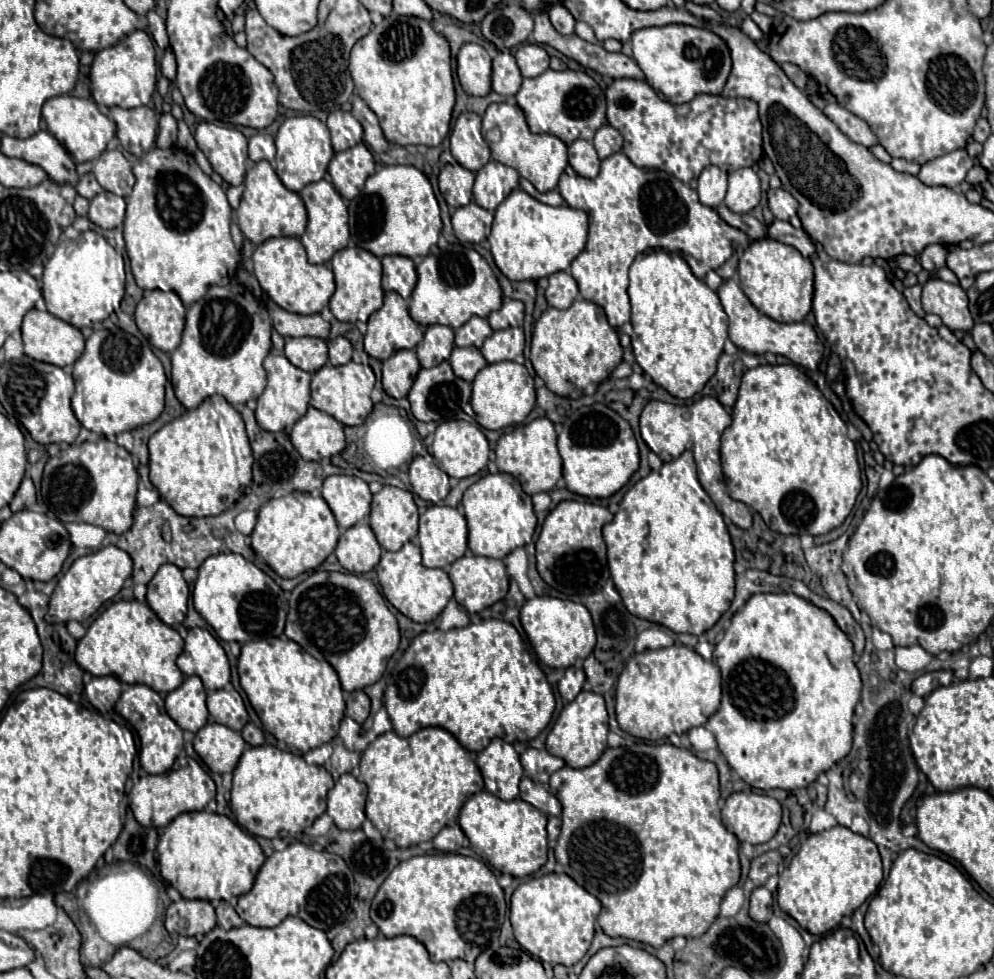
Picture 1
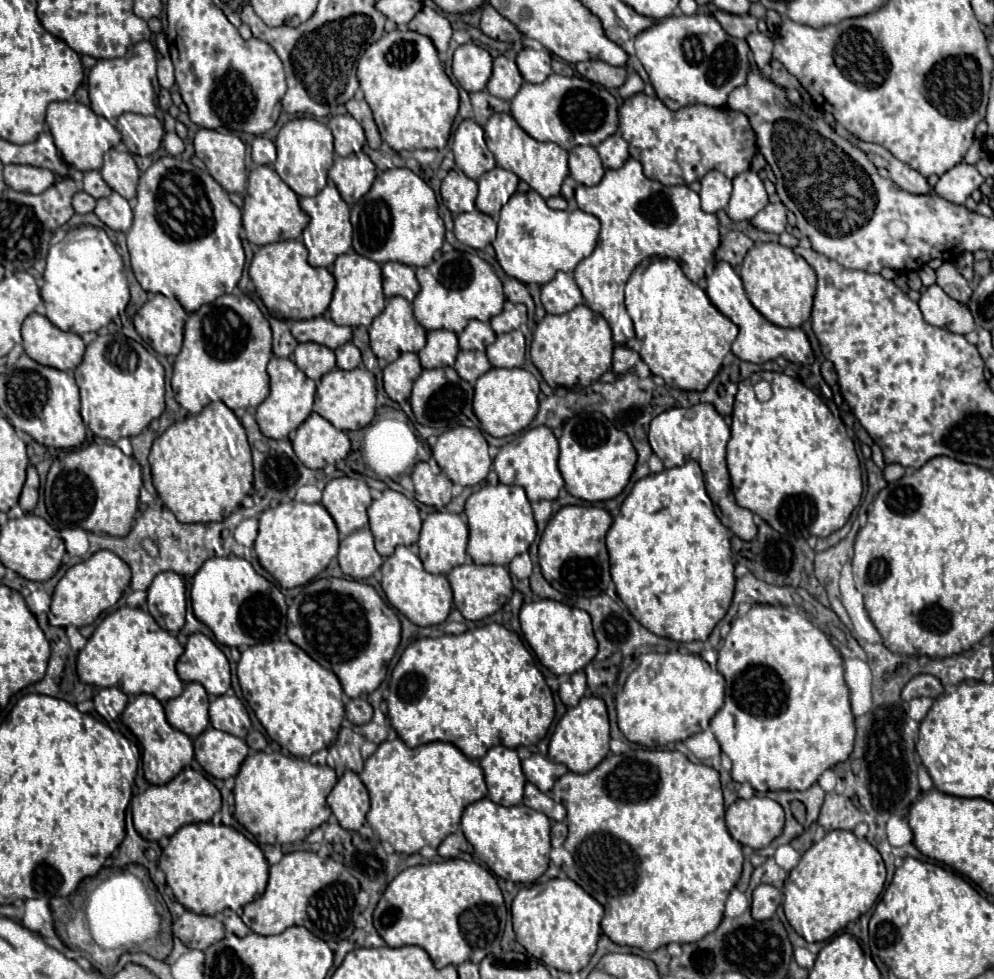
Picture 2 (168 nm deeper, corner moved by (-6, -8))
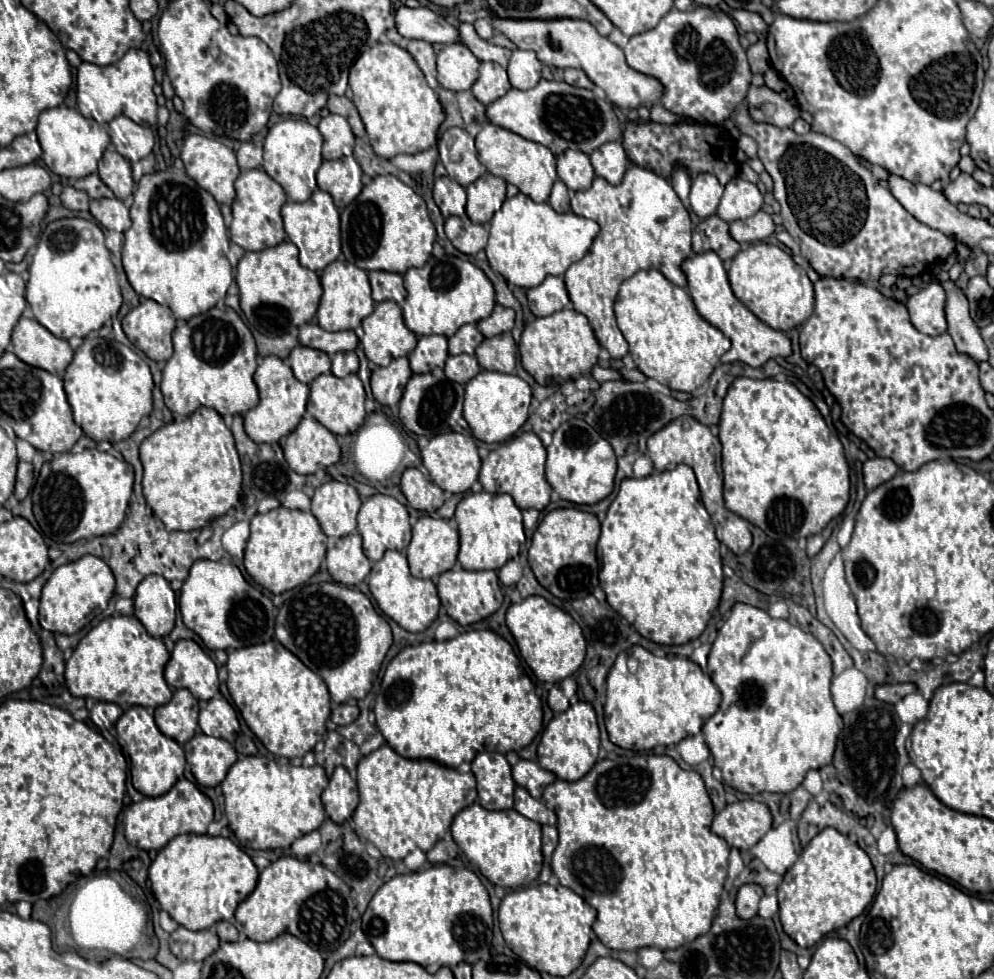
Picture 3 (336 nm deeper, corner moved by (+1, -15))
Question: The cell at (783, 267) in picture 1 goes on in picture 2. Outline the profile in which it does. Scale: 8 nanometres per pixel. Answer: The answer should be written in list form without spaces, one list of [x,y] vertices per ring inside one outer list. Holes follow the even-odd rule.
[[[764,242],[752,246],[740,266],[740,278],[744,282],[748,300],[772,324],[782,328],[798,328],[810,318],[816,292],[816,272],[792,248],[778,242]]]

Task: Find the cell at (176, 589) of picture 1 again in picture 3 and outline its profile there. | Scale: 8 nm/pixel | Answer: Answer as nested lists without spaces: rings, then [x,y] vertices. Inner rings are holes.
[[[161,575],[145,577],[135,593],[135,617],[153,637],[165,637],[175,625],[177,601],[169,581]]]

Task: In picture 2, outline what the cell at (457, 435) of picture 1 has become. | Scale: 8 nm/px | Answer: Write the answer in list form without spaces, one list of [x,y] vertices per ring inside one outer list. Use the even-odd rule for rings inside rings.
[[[456,426],[450,428],[446,432],[442,432],[436,440],[436,444],[432,446],[432,456],[438,462],[440,470],[454,482],[460,486],[476,486],[480,484],[490,468],[492,468],[492,460],[488,456],[488,442],[484,440],[482,432],[478,428],[468,428],[468,426]]]

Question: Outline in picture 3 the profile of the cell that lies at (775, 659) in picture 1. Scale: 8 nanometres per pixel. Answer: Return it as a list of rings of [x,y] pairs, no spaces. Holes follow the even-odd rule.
[[[735,603],[729,617],[717,630],[717,639],[711,643],[711,649],[708,655],[707,668],[704,671],[711,677],[711,681],[717,685],[717,689],[721,691],[722,701],[717,709],[717,713],[713,717],[707,719],[707,723],[703,725],[703,735],[705,741],[711,749],[711,755],[715,759],[715,767],[721,769],[723,773],[723,783],[733,787],[735,791],[747,793],[747,795],[757,795],[763,791],[771,791],[771,793],[785,793],[785,791],[793,791],[797,789],[797,785],[803,783],[805,775],[809,769],[821,769],[825,765],[829,765],[833,761],[833,751],[837,747],[837,737],[841,733],[843,727],[843,719],[837,713],[837,709],[833,707],[833,699],[831,699],[831,679],[833,679],[833,665],[831,659],[821,643],[817,643],[817,639],[813,639],[813,635],[805,633],[801,627],[791,625],[787,619],[773,619],[769,617],[763,609],[757,609],[753,605],[745,605],[745,603]]]

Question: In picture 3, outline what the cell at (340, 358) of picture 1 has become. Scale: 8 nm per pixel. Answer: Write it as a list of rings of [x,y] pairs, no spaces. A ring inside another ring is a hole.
[[[343,351],[331,355],[331,373],[335,377],[345,377],[349,373],[357,373],[359,369],[359,359],[353,351]]]

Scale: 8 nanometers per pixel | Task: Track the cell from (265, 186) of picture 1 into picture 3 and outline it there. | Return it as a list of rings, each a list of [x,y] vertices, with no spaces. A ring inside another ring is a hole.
[[[263,169],[241,171],[235,181],[237,197],[233,201],[233,221],[229,227],[231,241],[243,247],[245,251],[263,251],[267,247],[275,247],[287,239],[281,219],[281,207],[287,201],[287,195],[279,183],[269,179]]]

